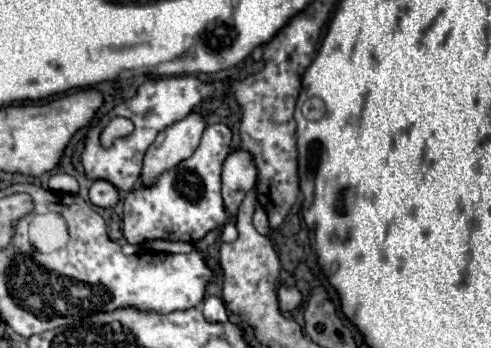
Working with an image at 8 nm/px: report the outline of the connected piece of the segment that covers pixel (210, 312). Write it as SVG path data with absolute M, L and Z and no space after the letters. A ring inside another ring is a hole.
M208 296L202 304L202 312L206 316L206 320L210 322L226 322L228 314L226 314L226 306L222 302L222 298L216 296Z

